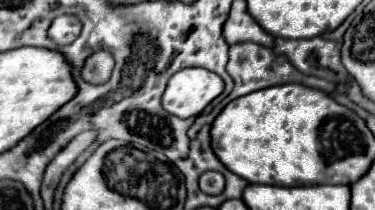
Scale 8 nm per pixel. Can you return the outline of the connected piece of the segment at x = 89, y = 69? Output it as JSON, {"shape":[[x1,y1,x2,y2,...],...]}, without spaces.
{"shape":[[95,52,93,56,89,56,89,60,85,62,83,70,81,70,81,78,91,82,91,84,103,84,109,80,113,70,113,56,109,52]]}

